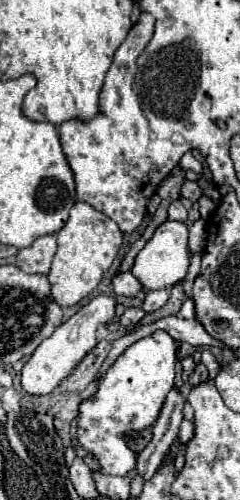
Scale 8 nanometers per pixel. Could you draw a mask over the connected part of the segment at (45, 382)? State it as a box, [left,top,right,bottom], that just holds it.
[21,295,115,395]

